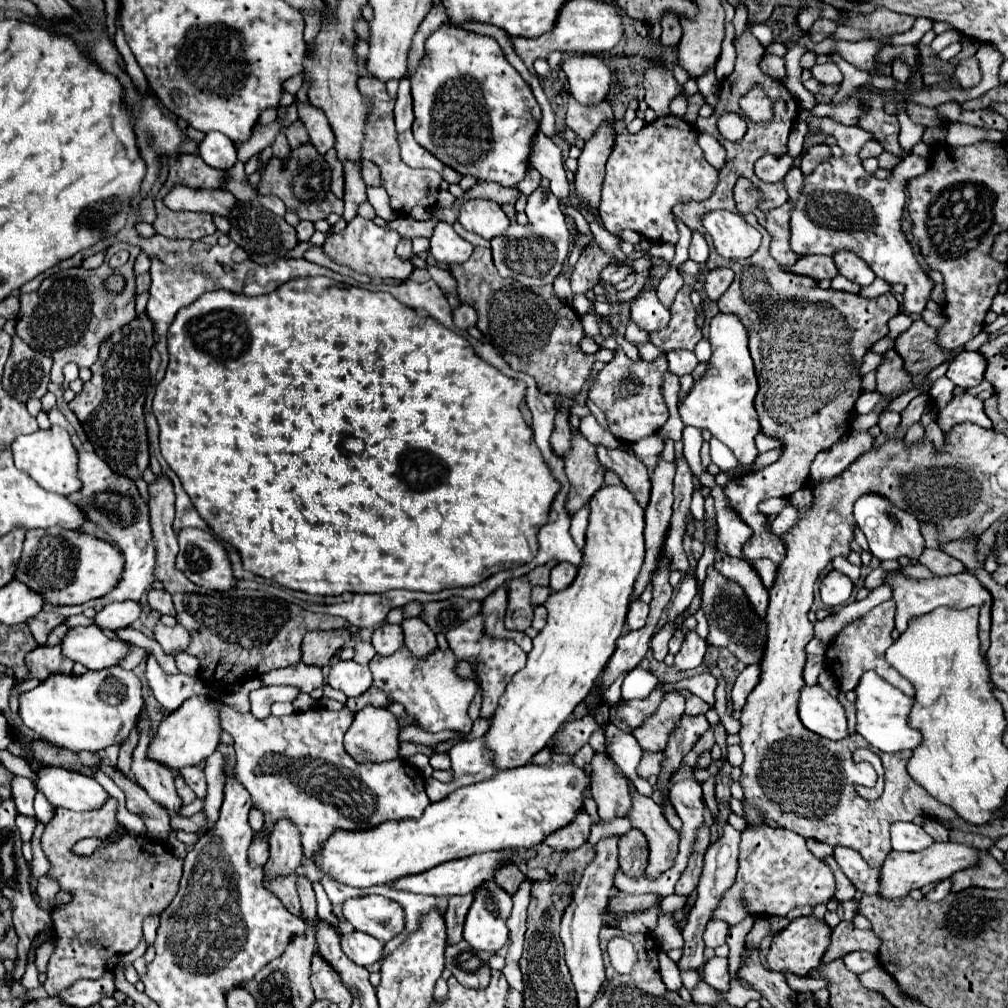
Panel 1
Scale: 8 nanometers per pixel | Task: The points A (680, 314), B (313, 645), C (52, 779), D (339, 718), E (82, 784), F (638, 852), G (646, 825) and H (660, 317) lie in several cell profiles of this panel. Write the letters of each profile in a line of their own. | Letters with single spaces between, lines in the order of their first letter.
A
B
C E
D
F
G
H

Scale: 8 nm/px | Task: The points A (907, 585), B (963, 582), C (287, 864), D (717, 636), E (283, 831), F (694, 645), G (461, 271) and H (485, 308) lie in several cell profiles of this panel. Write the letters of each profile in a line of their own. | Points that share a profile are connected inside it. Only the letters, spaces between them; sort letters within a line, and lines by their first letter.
A B
C E
D
F
G H

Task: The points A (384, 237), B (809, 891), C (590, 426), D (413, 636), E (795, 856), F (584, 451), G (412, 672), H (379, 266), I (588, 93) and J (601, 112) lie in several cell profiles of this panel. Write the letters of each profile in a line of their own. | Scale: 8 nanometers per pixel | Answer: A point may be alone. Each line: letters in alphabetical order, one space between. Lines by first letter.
A H
B E
C
D
F
G
I
J

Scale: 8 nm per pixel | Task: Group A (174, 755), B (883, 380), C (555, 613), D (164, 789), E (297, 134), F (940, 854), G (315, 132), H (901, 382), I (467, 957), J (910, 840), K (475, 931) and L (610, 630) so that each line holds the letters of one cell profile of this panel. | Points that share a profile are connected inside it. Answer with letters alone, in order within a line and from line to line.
A
B H
C L
D
E
F
G
I
J
K

